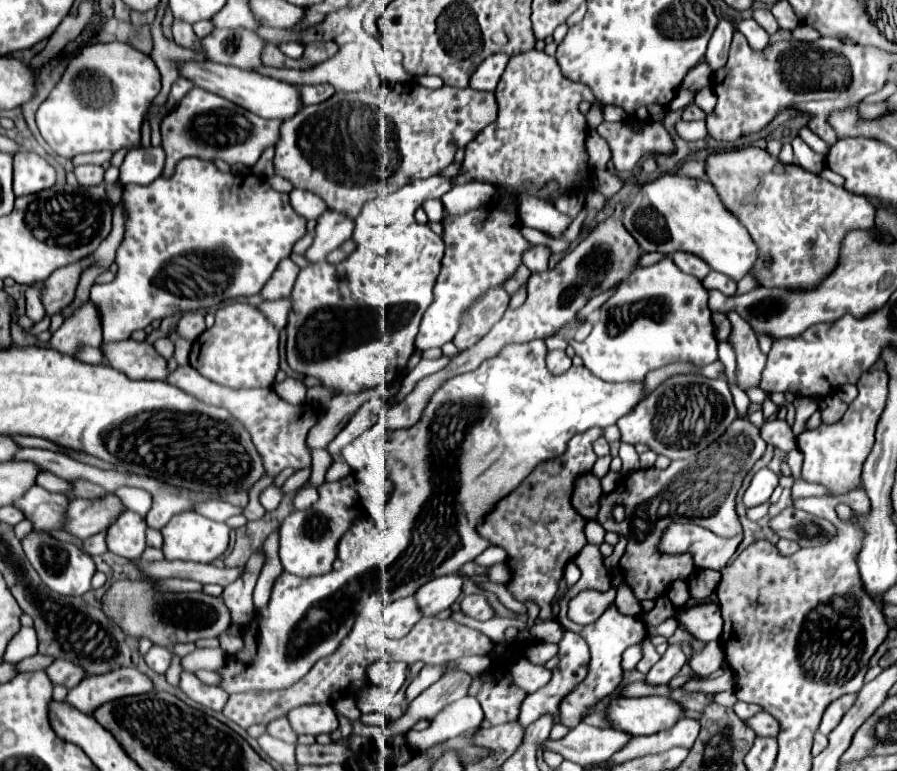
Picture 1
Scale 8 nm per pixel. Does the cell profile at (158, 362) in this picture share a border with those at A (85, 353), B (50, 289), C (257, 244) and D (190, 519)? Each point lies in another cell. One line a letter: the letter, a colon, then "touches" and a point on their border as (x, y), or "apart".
A: touches (102, 354)
B: apart
C: touches (116, 340)
D: apart

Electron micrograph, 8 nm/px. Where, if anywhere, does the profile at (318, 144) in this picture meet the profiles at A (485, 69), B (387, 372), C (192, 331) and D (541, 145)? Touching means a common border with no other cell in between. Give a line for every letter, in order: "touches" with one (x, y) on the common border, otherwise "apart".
A: touches (480, 89)
B: touches (395, 190)
C: apart
D: touches (490, 122)

